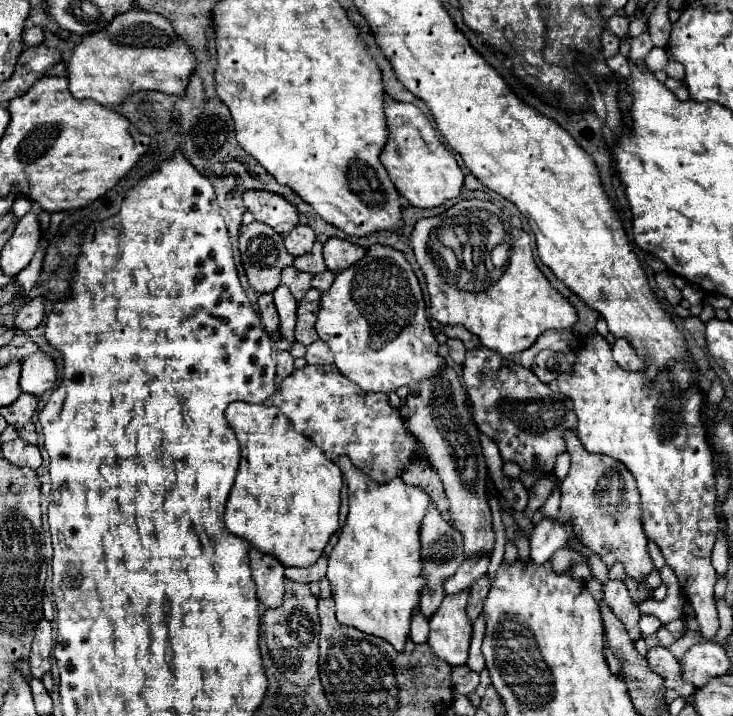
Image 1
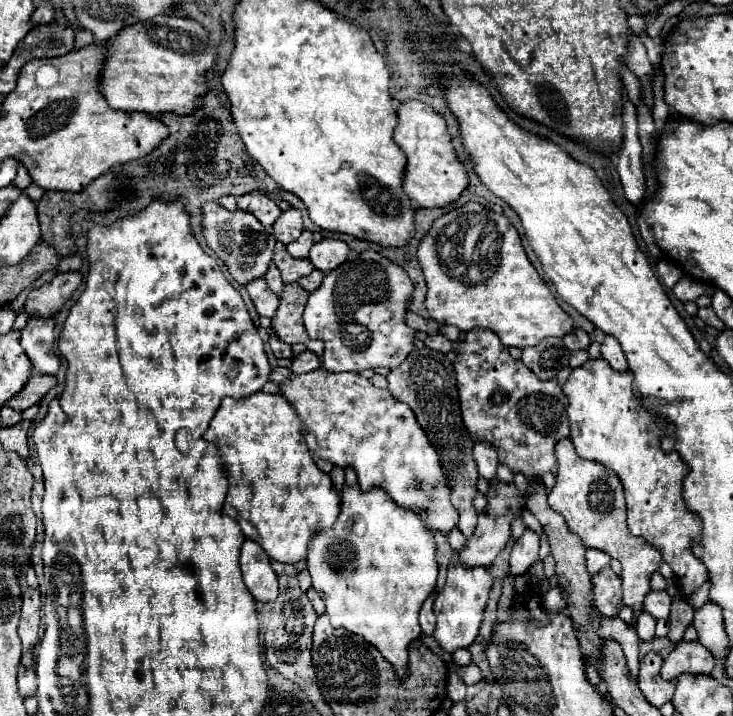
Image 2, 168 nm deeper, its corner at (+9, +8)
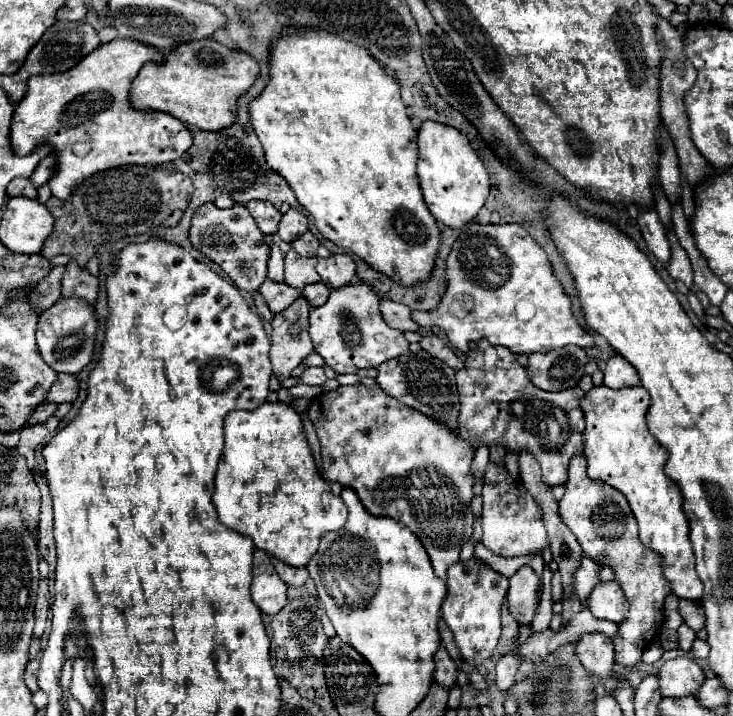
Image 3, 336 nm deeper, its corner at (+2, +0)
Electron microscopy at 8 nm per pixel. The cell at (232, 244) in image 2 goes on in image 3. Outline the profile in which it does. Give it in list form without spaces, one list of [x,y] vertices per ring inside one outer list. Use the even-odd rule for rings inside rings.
[[[207,202],[197,208],[197,212],[191,218],[189,228],[189,240],[193,248],[197,248],[201,254],[205,254],[209,260],[221,266],[221,270],[235,282],[237,288],[255,292],[267,278],[267,256],[269,256],[269,244],[265,242],[265,236],[255,228],[255,220],[251,218],[249,210],[243,204],[219,210],[215,204]]]

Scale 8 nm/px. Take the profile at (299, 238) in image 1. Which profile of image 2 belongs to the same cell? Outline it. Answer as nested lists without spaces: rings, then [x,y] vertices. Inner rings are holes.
[[[296,208],[282,212],[282,216],[272,226],[272,234],[282,244],[290,244],[292,240],[296,240],[302,234],[302,230],[304,230],[302,228],[302,214]]]

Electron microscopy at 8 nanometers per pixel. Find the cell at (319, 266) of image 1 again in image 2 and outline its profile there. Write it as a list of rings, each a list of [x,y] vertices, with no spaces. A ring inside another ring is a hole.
[[[304,230],[302,236],[300,236],[298,240],[290,242],[290,244],[286,246],[286,250],[290,252],[292,258],[308,258],[308,252],[310,252],[312,244],[314,244],[314,240],[312,240],[312,232]]]

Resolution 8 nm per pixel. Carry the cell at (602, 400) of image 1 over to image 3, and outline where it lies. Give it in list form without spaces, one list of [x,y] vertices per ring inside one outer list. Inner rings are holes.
[[[595,386],[583,398],[583,412],[587,428],[585,436],[585,458],[587,474],[591,480],[601,480],[611,488],[619,490],[639,524],[641,542],[661,556],[661,568],[665,580],[671,584],[671,592],[677,598],[699,600],[703,596],[703,584],[695,572],[695,556],[689,542],[689,522],[681,508],[681,490],[663,472],[667,462],[667,450],[651,436],[643,416],[629,418],[629,412],[647,412],[651,398],[643,386],[631,386],[611,390],[607,386]]]

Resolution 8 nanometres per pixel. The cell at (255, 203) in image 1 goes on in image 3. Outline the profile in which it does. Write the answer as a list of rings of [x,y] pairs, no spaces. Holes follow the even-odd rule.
[[[251,200],[251,202],[247,202],[247,208],[249,208],[253,220],[257,222],[257,228],[263,234],[275,234],[277,232],[277,224],[281,220],[281,212],[277,208],[273,208],[271,202]]]

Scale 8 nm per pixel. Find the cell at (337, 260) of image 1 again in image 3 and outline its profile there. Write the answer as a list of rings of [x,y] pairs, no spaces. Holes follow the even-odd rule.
[[[337,254],[331,258],[319,258],[317,274],[321,276],[321,282],[325,286],[343,288],[355,276],[355,262],[351,260],[351,256],[345,256],[345,254]]]

